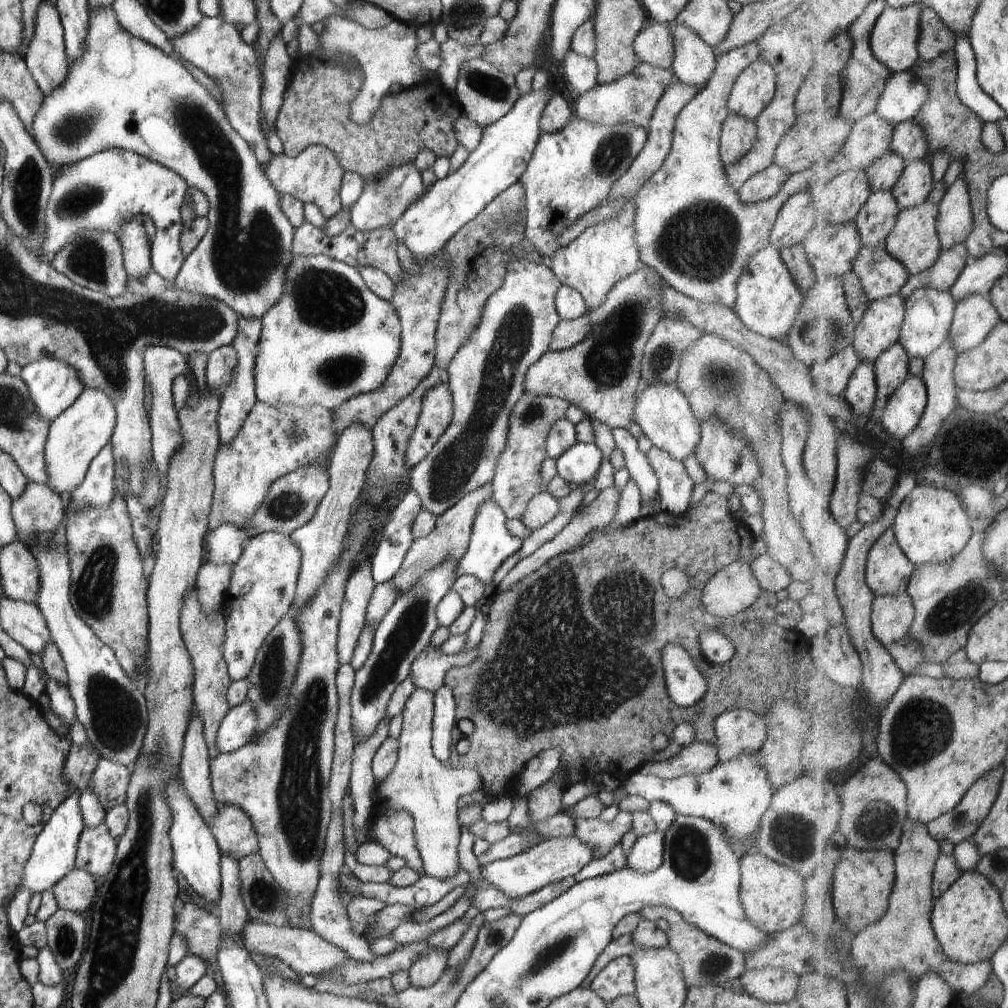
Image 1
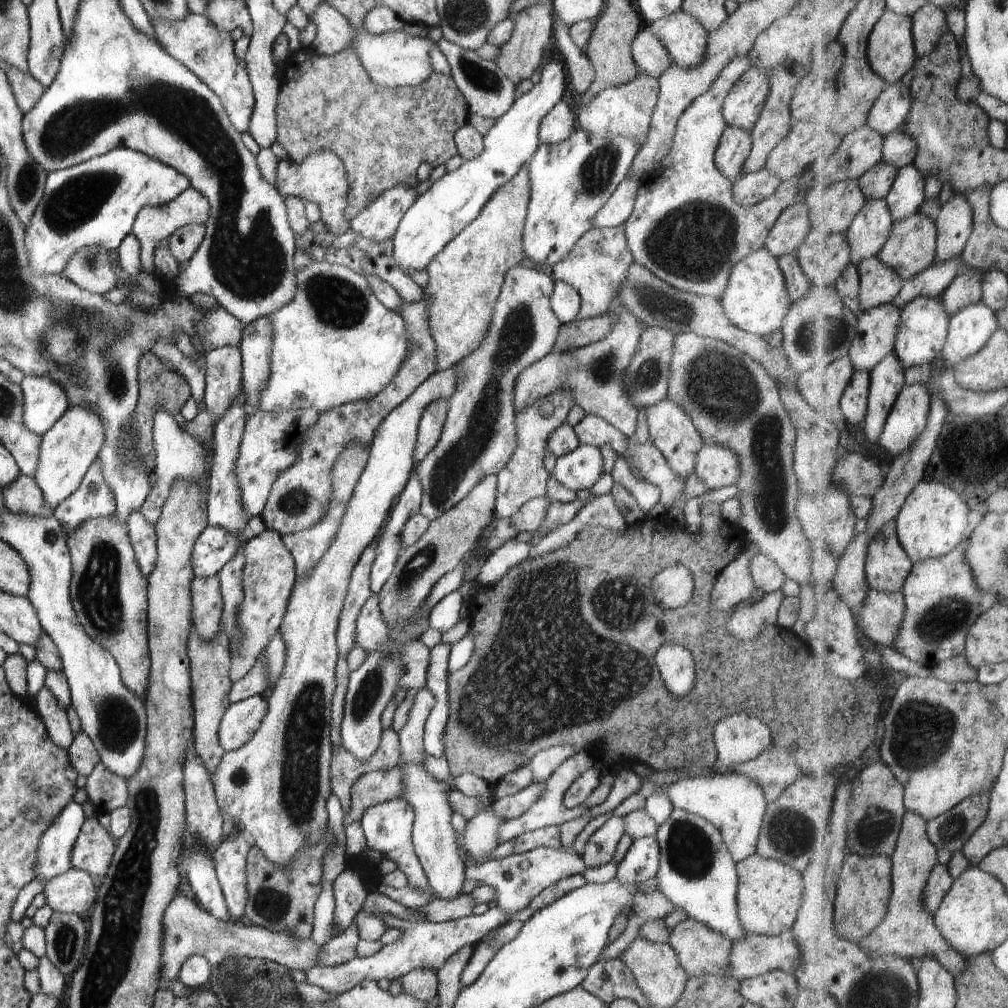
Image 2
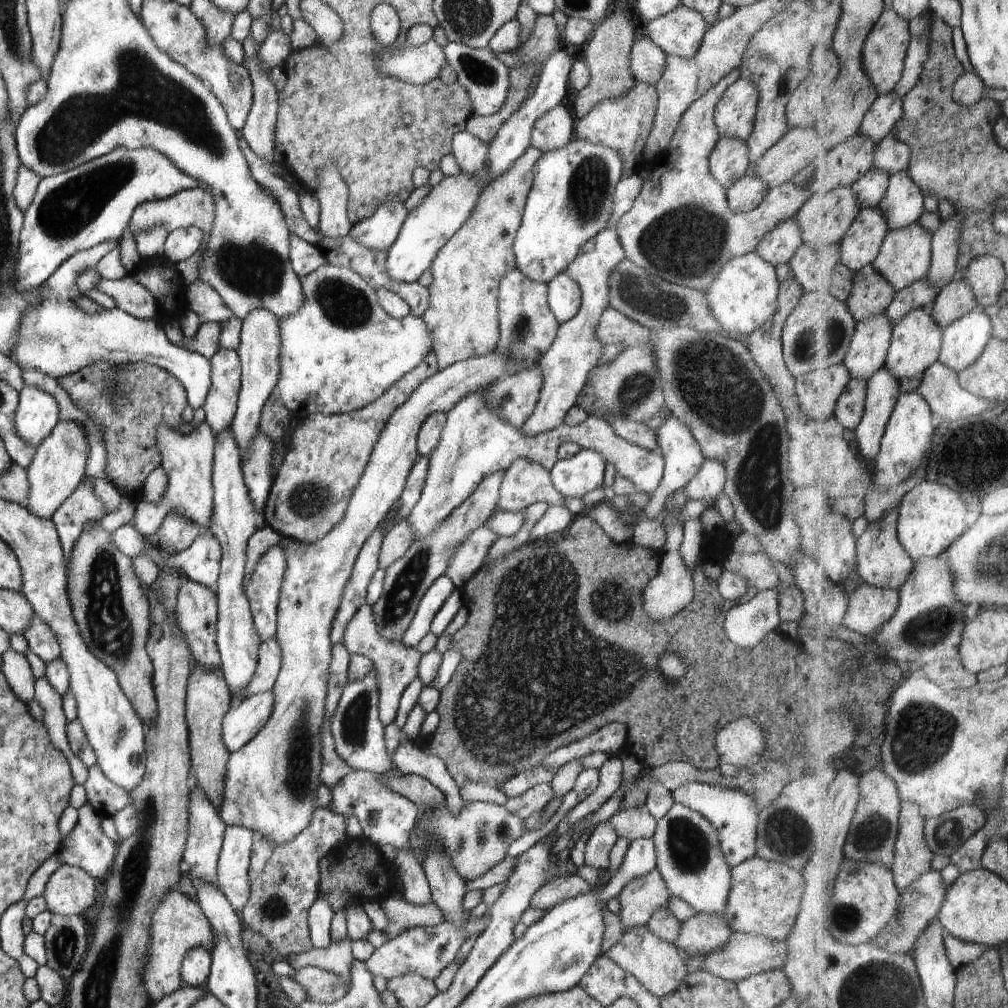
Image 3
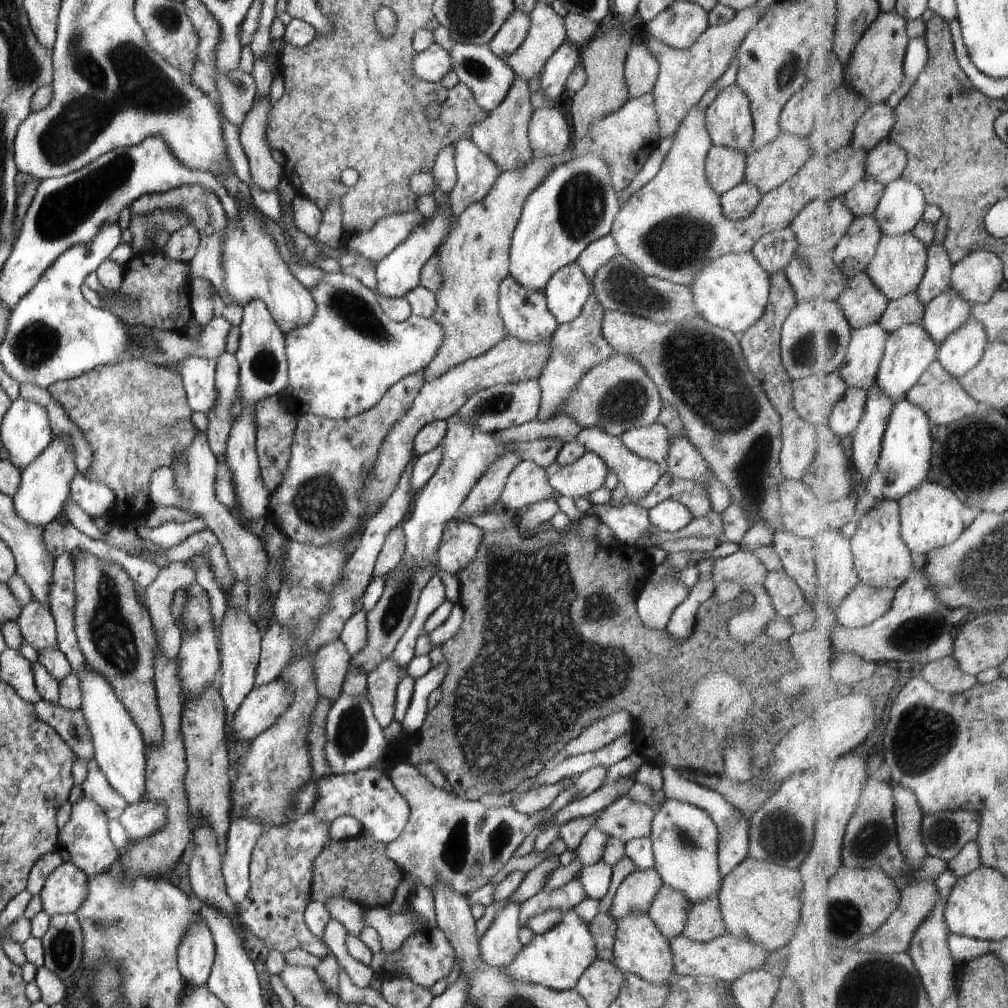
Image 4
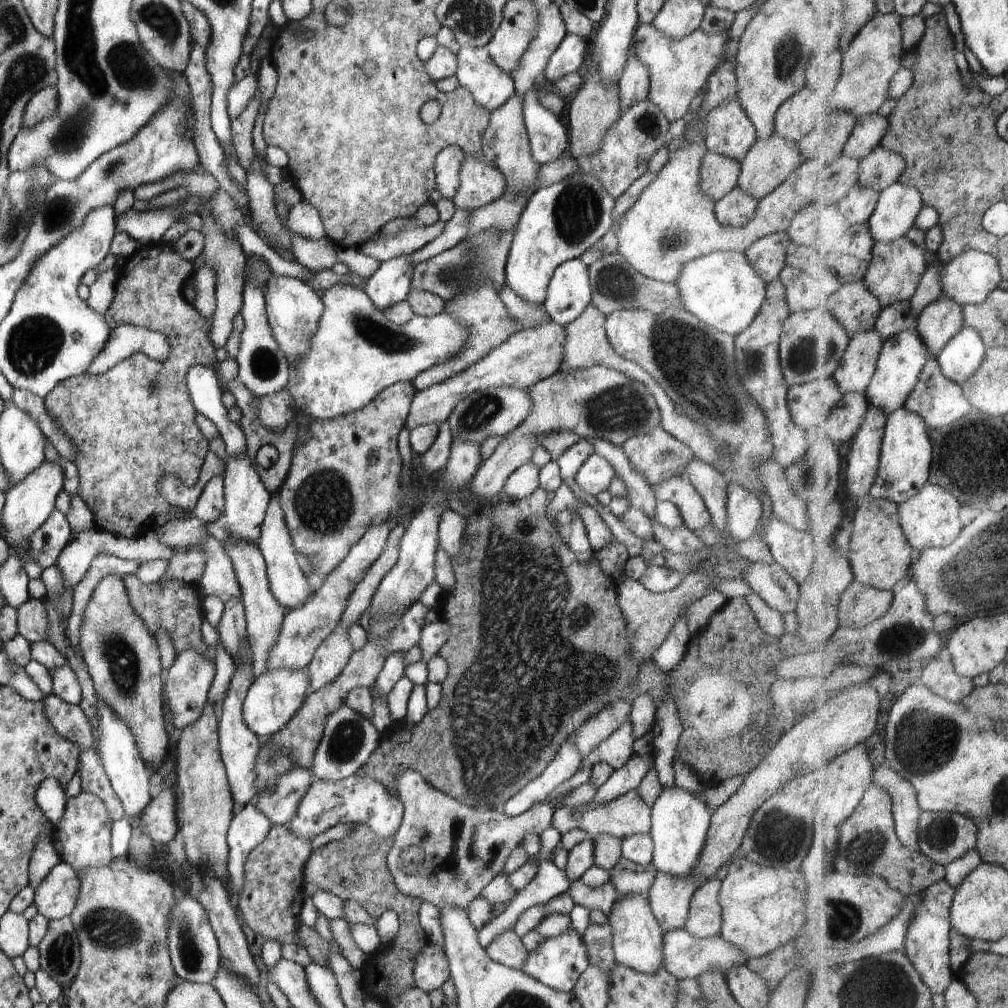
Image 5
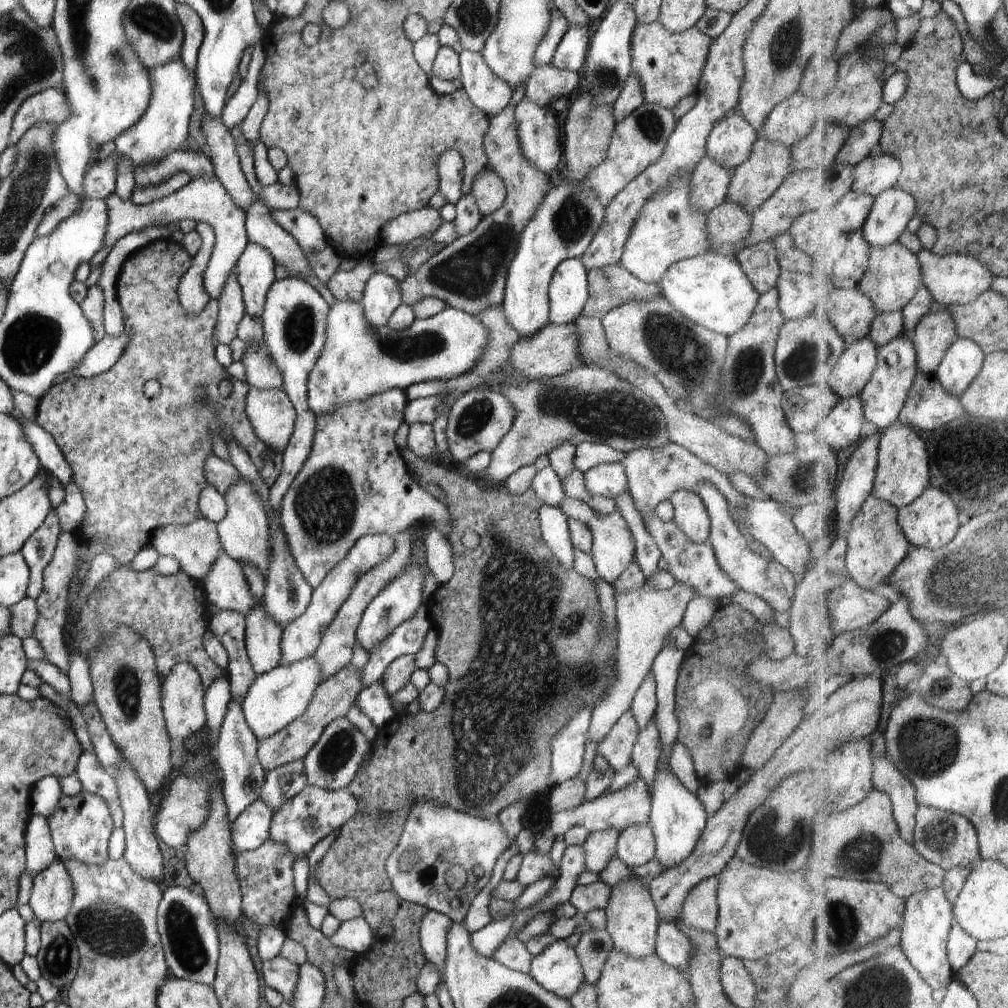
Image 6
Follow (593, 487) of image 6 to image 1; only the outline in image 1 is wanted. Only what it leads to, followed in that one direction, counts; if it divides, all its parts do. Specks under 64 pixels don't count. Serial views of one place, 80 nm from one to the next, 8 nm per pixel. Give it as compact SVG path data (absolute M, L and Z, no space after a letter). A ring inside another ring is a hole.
M574 443L556 459L557 475L568 484L587 484L597 476L602 459L596 443Z

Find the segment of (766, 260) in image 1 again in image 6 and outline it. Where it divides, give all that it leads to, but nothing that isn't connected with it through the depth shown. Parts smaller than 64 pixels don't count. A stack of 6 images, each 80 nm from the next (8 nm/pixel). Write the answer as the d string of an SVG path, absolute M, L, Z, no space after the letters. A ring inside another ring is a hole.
M704 251L702 254L679 260L657 282L661 296L676 312L698 327L729 337L746 326L759 299L749 278L743 273L737 258Z

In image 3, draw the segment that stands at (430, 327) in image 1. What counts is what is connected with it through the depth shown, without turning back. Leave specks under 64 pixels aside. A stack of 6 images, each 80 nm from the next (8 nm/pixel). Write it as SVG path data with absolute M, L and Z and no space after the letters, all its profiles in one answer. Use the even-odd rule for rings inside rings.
M431 350L424 361L400 380L397 380L372 404L360 410L339 415L308 413L304 419L295 422L287 455L273 480L270 494L263 508L262 514L267 526L275 530L282 538L288 537L301 543L315 543L334 530L334 527L344 518L351 494L358 486L360 477L372 454L373 446L392 413L414 394L418 385L421 385L438 371L437 358L434 351Z

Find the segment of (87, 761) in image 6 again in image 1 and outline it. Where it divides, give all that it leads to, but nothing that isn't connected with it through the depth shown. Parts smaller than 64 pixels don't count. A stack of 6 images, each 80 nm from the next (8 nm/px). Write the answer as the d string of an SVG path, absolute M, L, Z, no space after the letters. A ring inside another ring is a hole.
M100 758L89 786L95 789L98 800L107 812L116 805L124 805L130 780L130 768Z

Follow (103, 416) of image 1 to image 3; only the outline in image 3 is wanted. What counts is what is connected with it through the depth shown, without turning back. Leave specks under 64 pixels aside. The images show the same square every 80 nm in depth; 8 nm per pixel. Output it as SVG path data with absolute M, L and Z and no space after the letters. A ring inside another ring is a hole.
M58 421L54 430L35 450L32 462L25 470L29 491L26 497L26 510L39 519L50 519L66 499L78 488L85 476L88 449L94 440L88 437L85 429L75 423Z

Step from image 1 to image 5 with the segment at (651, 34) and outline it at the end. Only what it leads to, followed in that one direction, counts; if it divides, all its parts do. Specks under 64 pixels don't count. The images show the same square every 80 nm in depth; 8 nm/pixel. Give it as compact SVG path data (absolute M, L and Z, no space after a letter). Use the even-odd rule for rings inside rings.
M629 54L625 69L618 81L621 114L637 102L648 99L649 70L638 55Z

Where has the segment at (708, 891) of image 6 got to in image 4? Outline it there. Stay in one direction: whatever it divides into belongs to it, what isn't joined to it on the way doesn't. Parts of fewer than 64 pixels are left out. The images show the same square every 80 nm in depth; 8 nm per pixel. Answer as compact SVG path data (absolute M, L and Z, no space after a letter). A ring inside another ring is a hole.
M716 897L692 902L683 933L687 939L703 943L726 934L719 901Z

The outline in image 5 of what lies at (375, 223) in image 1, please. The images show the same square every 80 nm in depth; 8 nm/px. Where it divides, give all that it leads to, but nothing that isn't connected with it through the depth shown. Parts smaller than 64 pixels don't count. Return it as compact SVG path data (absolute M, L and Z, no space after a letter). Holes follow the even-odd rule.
M403 218L395 223L399 222L403 230L398 235L382 237L378 232L358 247L360 252L382 263L396 257L406 257L442 235L446 226L442 219L430 226L416 225L412 218Z

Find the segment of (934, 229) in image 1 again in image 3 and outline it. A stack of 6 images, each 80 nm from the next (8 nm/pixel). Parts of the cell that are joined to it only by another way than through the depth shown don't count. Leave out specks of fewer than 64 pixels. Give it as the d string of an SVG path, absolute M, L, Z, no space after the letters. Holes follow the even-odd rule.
M918 223L905 229L890 230L880 256L874 264L899 293L928 278L933 265L933 256L933 236Z

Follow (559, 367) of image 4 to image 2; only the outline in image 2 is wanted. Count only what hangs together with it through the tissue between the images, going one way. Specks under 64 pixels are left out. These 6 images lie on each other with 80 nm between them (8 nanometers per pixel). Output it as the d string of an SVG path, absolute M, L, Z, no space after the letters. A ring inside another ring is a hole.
M622 225L616 228L592 227L579 238L567 257L552 267L551 276L576 289L581 298L581 307L575 320L583 321L602 316L609 310L620 283L632 264L633 256ZM562 387L513 417L517 430L517 447L496 477L497 493L493 514L496 519L507 519L516 514L529 500L548 498L547 486L552 476L544 469L544 449L548 437L558 427L569 422L568 416L574 406L576 404L572 391Z

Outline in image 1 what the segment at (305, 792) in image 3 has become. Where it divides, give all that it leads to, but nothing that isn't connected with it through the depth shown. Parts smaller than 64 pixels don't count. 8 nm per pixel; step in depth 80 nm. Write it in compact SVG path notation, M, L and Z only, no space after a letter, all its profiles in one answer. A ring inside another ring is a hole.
M435 366L410 396L385 412L371 428L373 457L359 494L356 521L348 526L341 555L325 576L322 586L304 606L297 608L293 616L301 651L293 683L287 690L285 707L279 719L258 733L253 741L234 752L220 753L209 762L211 787L218 809L234 805L250 817L259 842L258 852L272 876L287 892L290 927L310 928L310 904L319 881L319 862L331 819L329 778L338 712L335 674L340 664L337 634L347 580L356 563L365 556L367 541L373 534L371 523L377 503L395 483L408 482L407 444L420 416L423 398L432 387L448 382L448 371Z

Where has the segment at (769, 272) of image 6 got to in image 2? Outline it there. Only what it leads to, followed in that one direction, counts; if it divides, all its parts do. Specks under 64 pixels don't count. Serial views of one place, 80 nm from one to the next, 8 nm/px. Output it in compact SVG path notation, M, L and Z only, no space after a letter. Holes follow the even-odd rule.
M805 200L797 202L778 217L770 229L763 248L777 258L795 253L811 231Z

